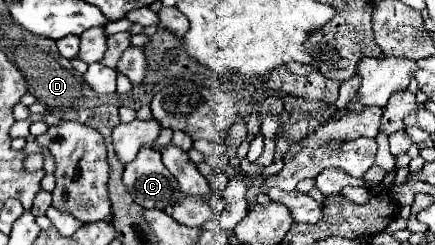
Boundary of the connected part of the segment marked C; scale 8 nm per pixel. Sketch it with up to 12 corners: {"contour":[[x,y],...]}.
{"contour":[[142,146],[124,184],[142,208],[166,210],[184,196],[160,152]]}

